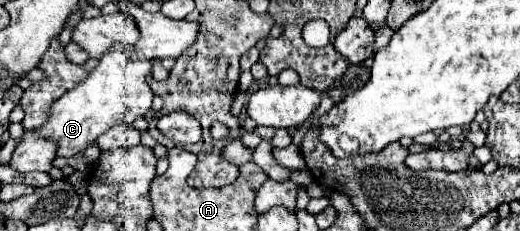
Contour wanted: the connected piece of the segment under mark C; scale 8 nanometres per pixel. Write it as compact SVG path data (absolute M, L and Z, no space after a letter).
M110 49L100 57L96 69L74 89L66 91L50 107L50 117L46 125L38 127L36 133L42 139L56 143L56 155L72 157L82 153L92 145L104 131L120 125L132 123L152 107L152 89L148 87L148 75L152 73L150 61L132 61L122 49Z

